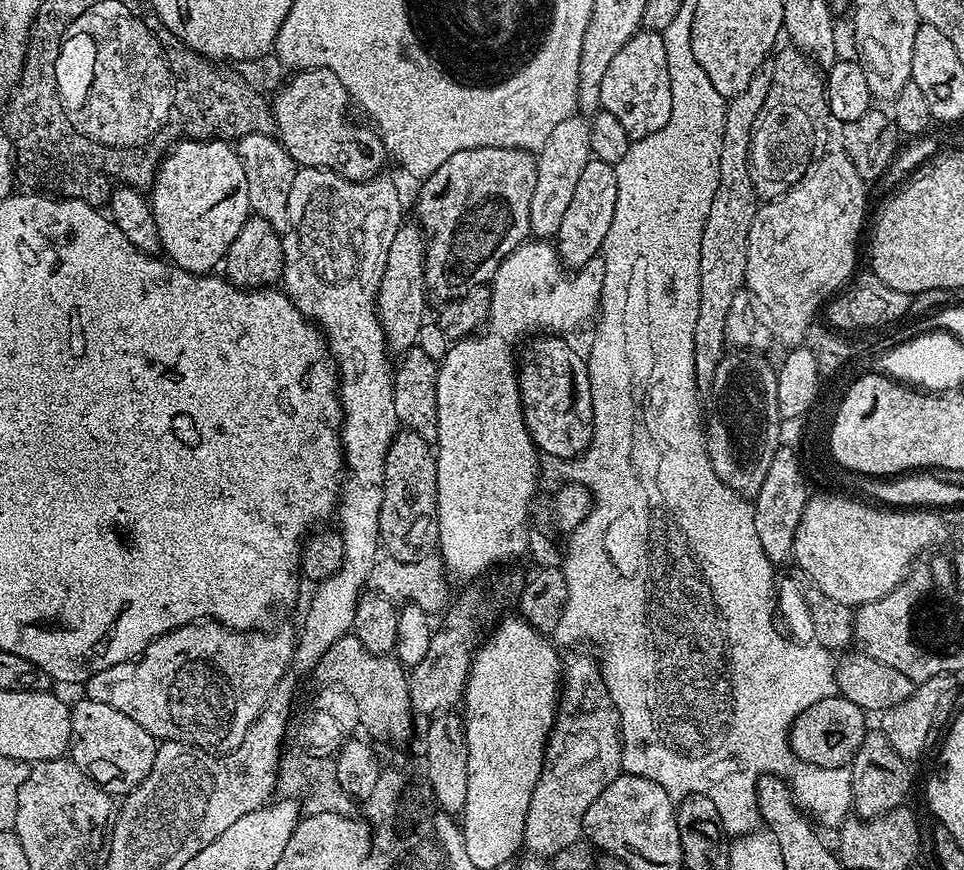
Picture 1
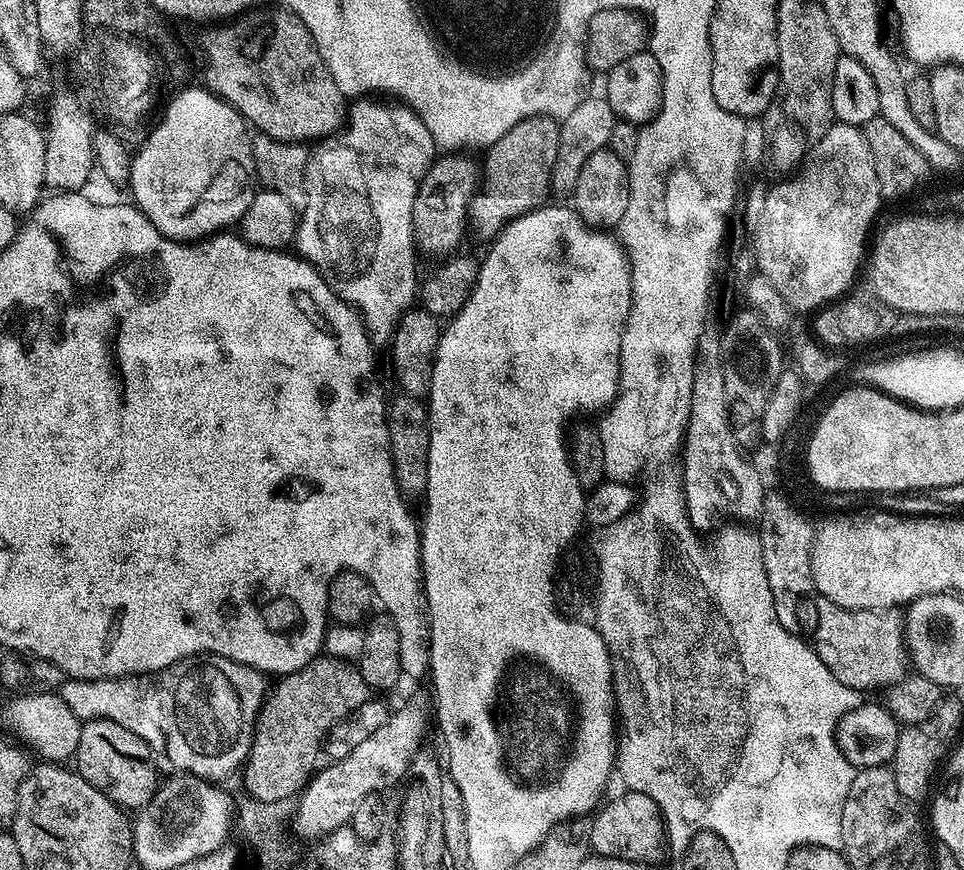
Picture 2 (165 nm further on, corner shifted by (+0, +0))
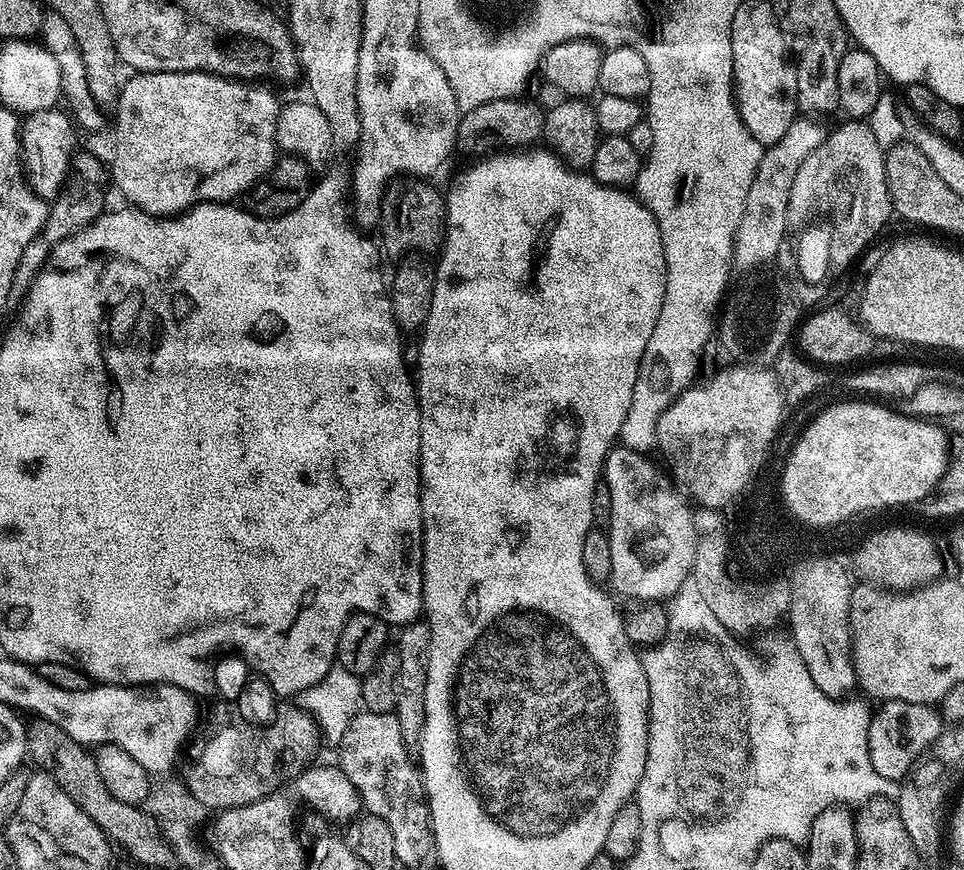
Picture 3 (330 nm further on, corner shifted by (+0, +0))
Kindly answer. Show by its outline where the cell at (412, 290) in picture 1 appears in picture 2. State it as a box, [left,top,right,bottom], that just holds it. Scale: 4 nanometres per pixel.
[412,150,482,257]

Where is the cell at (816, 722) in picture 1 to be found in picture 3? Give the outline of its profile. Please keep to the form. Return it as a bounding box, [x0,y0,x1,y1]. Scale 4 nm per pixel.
[868,700,942,782]

